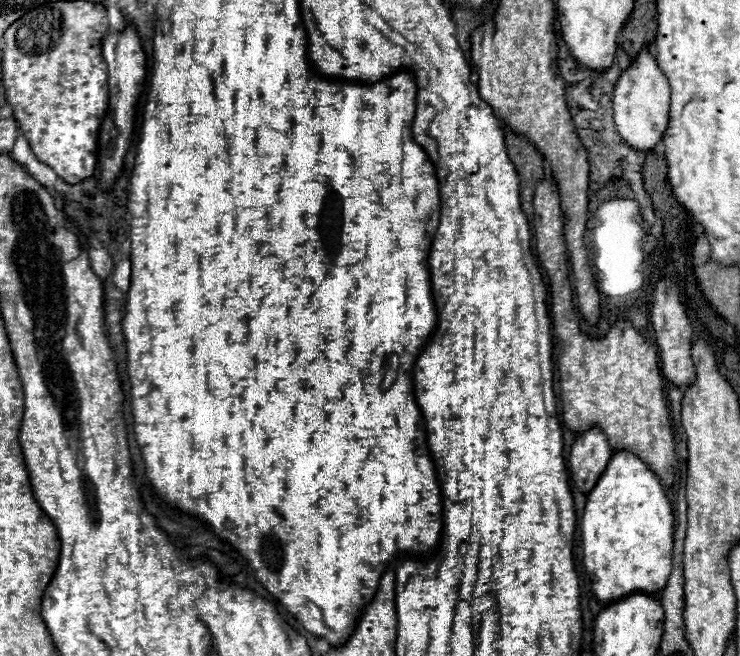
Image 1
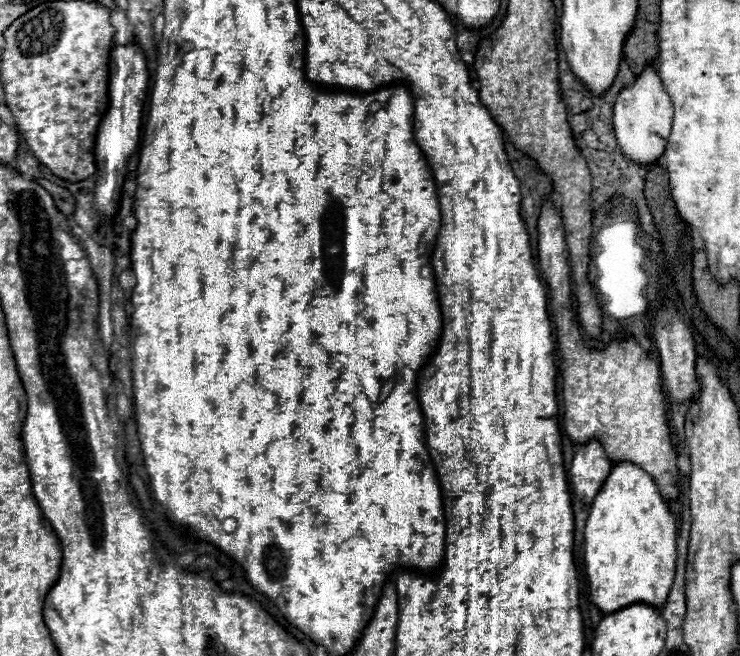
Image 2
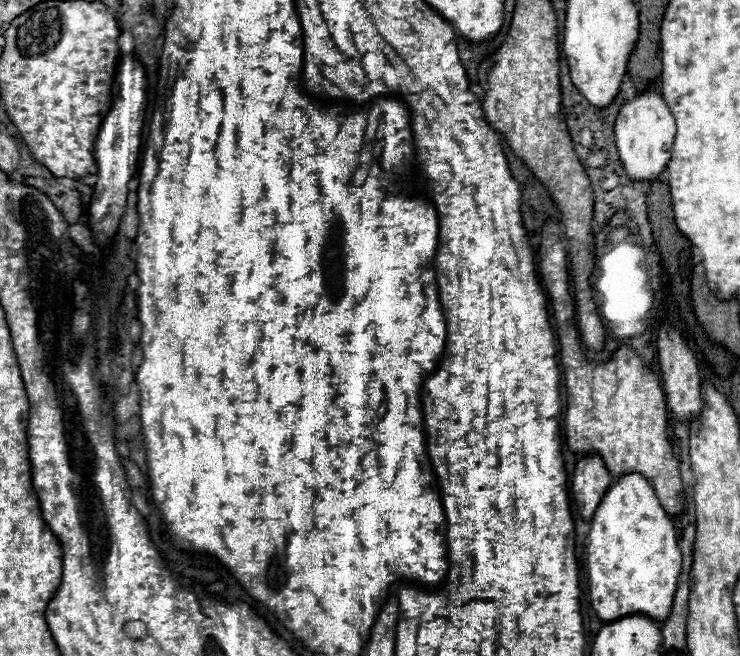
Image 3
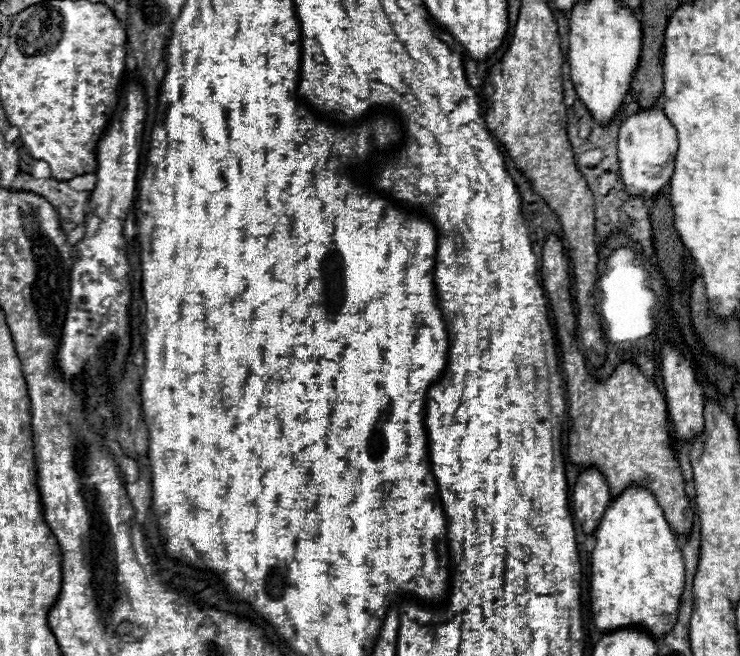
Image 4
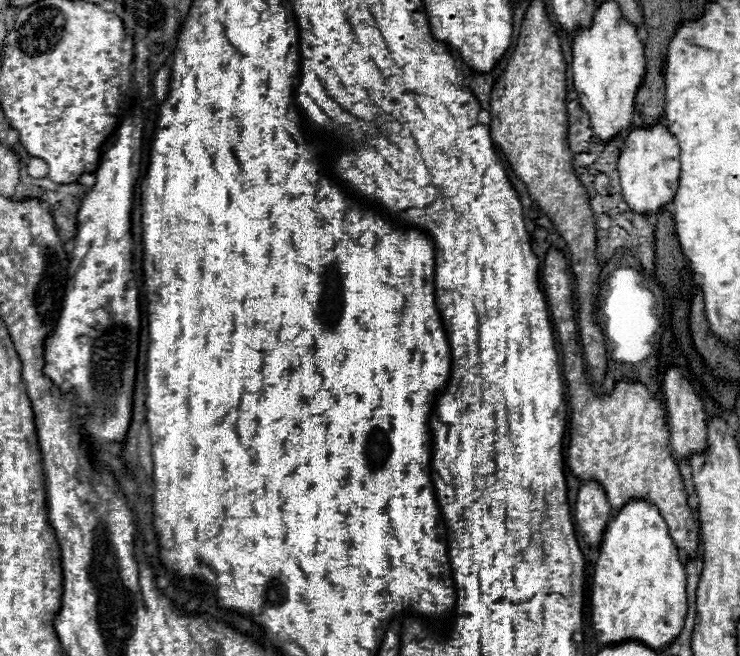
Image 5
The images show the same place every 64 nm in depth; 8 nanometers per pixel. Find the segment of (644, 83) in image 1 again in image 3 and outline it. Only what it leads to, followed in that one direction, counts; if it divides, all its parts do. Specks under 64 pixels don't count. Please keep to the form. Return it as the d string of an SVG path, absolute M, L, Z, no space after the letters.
M650 88L646 94L636 96L634 102L624 104L620 108L614 132L616 132L616 148L620 154L620 162L626 170L626 176L636 182L660 180L672 156L676 124L664 98L656 92L656 88Z

